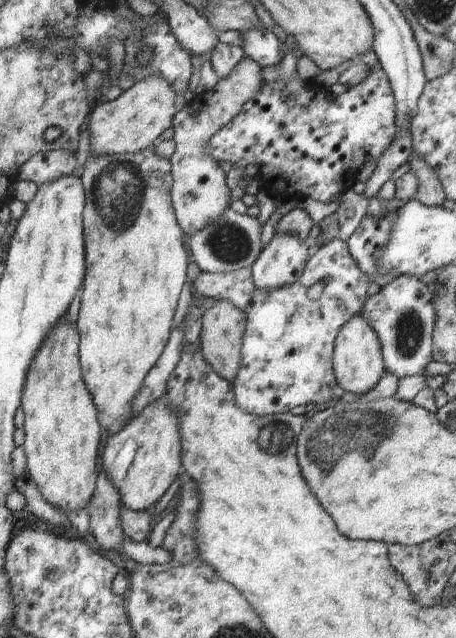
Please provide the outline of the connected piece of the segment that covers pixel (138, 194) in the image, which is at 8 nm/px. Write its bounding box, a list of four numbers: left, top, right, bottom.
[76,147,189,435]

